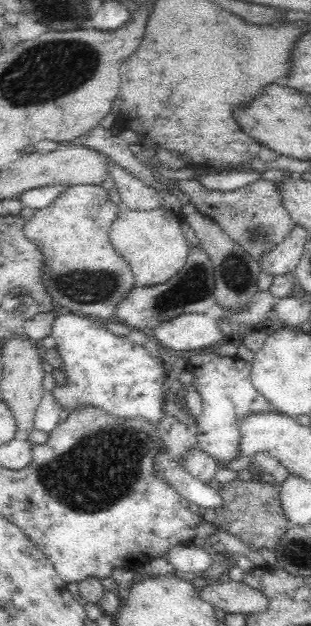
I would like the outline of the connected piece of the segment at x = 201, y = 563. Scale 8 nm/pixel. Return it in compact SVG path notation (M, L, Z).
M190 543L169 549L165 558L174 565L176 570L183 571L183 573L204 574L213 567L216 561L219 562L220 553L206 551Z

